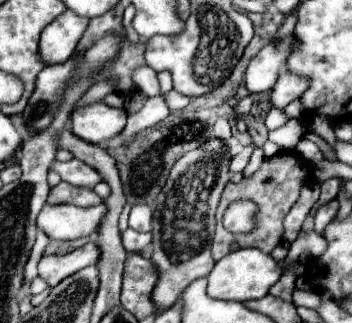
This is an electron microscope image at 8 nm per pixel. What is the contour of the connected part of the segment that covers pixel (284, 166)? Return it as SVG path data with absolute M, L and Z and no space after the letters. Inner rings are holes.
M280 152L272 158L266 158L262 162L260 170L254 172L252 176L248 176L248 178L244 176L238 184L228 182L224 192L222 192L218 210L216 210L216 234L214 234L214 240L212 240L212 258L218 262L228 252L234 252L234 250L240 250L240 248L246 248L246 246L260 248L262 252L270 254L272 248L282 240L282 234L284 234L282 220L288 214L288 210L292 208L292 204L298 200L300 188L302 188L304 182L308 182L308 178L310 178L310 168L308 168L308 164L302 162L302 158L296 152ZM236 200L252 200L258 206L256 216L254 216L258 226L248 234L232 234L222 224L222 216L226 212L226 208Z

